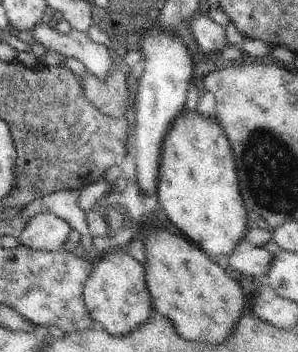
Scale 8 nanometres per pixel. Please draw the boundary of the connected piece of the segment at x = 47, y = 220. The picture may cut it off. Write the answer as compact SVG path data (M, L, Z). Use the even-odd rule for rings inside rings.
M37 214L28 222L18 240L21 246L33 251L56 252L64 246L71 226L53 214Z

